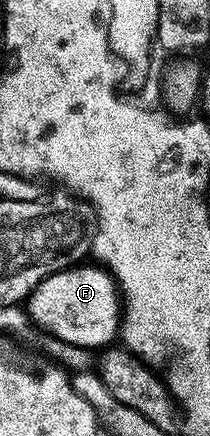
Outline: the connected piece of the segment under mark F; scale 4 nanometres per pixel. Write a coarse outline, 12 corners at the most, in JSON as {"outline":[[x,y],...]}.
{"outline":[[104,266],[64,268],[26,301],[61,345],[117,339],[122,293]]}

